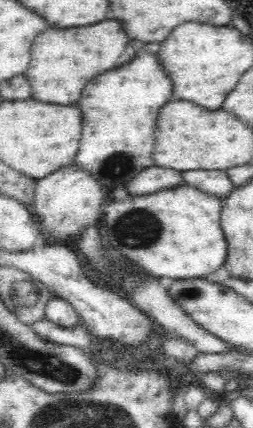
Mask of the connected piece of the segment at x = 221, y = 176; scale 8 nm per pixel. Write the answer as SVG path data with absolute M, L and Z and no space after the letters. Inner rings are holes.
M195 169L183 173L187 185L219 197L222 201L228 199L236 189L236 186L231 182L229 173L225 170Z

